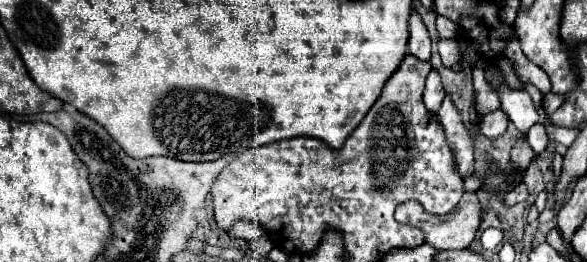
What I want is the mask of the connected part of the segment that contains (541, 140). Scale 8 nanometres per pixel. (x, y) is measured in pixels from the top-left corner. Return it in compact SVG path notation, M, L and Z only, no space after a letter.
M535 123L535 125L527 131L527 143L533 147L535 153L541 155L541 153L545 151L545 147L547 147L547 141L549 141L549 137L547 137L545 127L543 127L541 123Z

